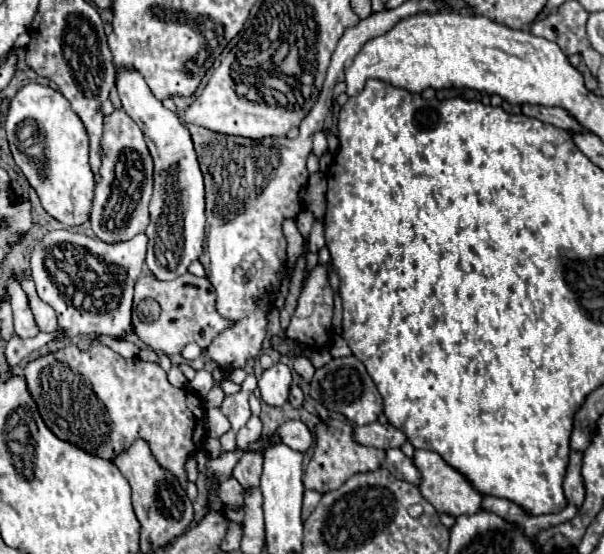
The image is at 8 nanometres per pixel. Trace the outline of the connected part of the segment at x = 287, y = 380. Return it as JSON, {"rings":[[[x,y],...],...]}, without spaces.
{"rings":[[[277,363],[271,369],[267,369],[259,377],[259,389],[261,389],[261,399],[269,407],[283,407],[291,395],[291,371],[289,371],[289,367],[283,363]]]}

